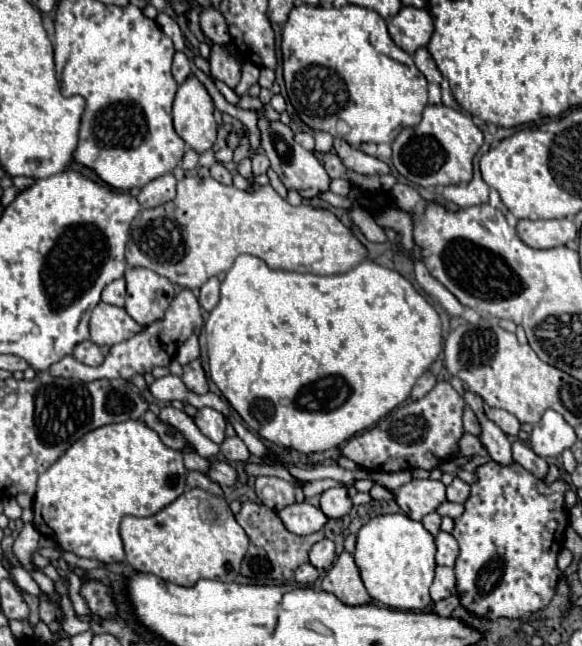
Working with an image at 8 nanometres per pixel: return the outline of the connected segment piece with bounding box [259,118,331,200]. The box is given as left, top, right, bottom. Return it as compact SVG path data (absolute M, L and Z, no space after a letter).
M261 118L259 128L261 128L261 146L267 154L267 158L271 160L271 168L277 172L277 176L281 178L281 182L285 184L287 190L297 190L307 200L329 190L329 184L331 184L329 174L325 172L321 162L309 150L305 150L303 146L299 146L293 140L293 132L289 126L285 126L283 122L271 122L267 118Z

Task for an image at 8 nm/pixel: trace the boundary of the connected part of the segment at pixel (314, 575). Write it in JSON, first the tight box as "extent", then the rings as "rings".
{"extent":[295,564,319,584],"rings":[[[303,564],[303,566],[299,566],[299,568],[295,570],[295,580],[297,580],[299,584],[313,584],[317,578],[319,578],[319,572],[317,572],[317,568],[311,566],[311,564]]]}

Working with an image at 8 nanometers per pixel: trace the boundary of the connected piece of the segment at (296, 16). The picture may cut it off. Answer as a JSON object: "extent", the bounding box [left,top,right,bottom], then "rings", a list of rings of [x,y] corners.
{"extent":[281,4,427,144],"rings":[[[297,4],[289,14],[287,24],[283,26],[281,52],[287,96],[295,106],[299,118],[309,128],[329,132],[331,136],[339,136],[335,124],[341,118],[349,124],[349,134],[343,134],[343,138],[349,144],[391,144],[403,128],[419,124],[421,112],[427,104],[427,80],[417,70],[413,56],[403,52],[389,38],[387,24],[375,10],[367,10],[353,4],[343,8]]]}

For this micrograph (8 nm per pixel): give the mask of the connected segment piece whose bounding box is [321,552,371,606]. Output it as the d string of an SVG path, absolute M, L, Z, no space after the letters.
M341 552L337 562L333 564L333 568L325 574L323 582L321 582L323 590L335 594L339 600L343 600L345 604L367 604L371 600L371 596L367 594L359 568L353 562L353 556L349 552Z

